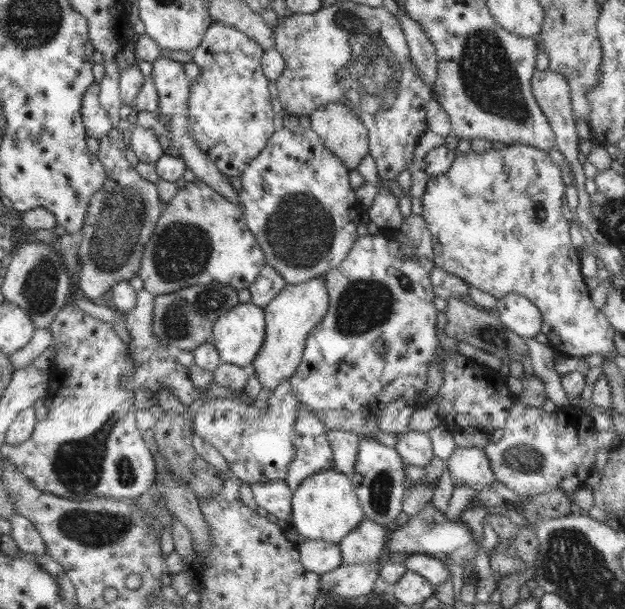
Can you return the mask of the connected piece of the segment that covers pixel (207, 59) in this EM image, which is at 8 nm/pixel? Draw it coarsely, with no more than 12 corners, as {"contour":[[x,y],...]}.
{"contour":[[214,22],[189,52],[192,135],[240,177],[275,132],[263,49]]}

